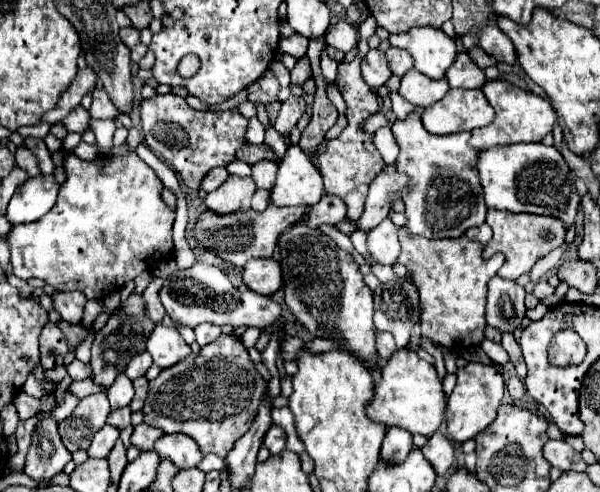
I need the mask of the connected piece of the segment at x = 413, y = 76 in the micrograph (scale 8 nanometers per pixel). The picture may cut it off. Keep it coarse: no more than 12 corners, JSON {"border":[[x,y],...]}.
{"border":[[417,70],[401,78],[399,94],[419,108],[439,102],[449,84]]}

